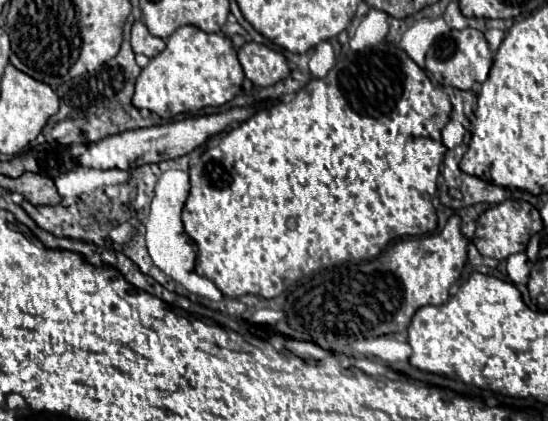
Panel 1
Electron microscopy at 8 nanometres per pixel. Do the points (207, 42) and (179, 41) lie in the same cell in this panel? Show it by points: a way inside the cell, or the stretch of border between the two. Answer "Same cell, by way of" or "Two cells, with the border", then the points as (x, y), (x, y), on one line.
Same cell, by way of (208, 51), (187, 56)

